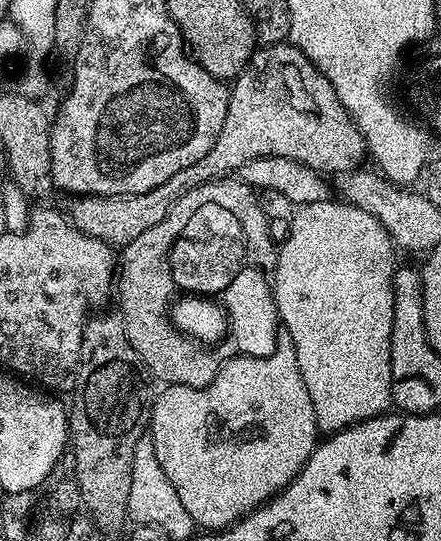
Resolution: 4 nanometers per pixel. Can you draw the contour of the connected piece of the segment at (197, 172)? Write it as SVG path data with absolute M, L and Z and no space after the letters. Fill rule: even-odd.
M288 42L266 44L254 51L245 69L232 81L229 88L229 105L227 118L223 118L223 130L219 130L219 138L215 138L215 146L199 158L199 162L191 162L191 166L183 166L176 174L171 174L167 182L155 186L155 190L147 190L143 194L127 194L126 196L78 196L74 195L69 204L67 219L74 228L83 234L94 236L110 246L124 246L135 242L139 234L151 230L195 186L203 186L208 180L219 180L236 173L247 162L264 156L291 158L308 168L314 168L322 174L346 172L352 168L360 168L366 163L367 149L365 135L357 129L357 124L349 115L349 111L339 102L331 82L308 58L294 45Z

